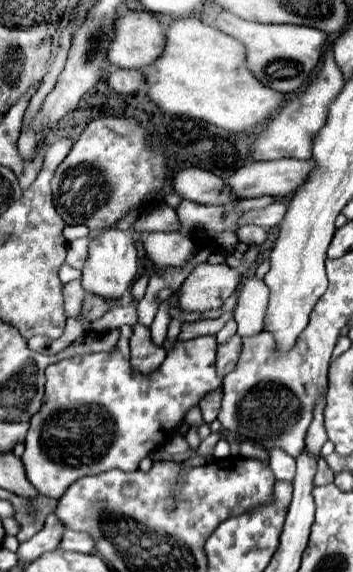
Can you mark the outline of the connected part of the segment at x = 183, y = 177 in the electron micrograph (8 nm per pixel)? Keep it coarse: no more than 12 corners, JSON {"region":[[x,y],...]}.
{"region":[[181,167],[173,189],[189,201],[225,205],[235,195],[223,179],[201,169]]}

